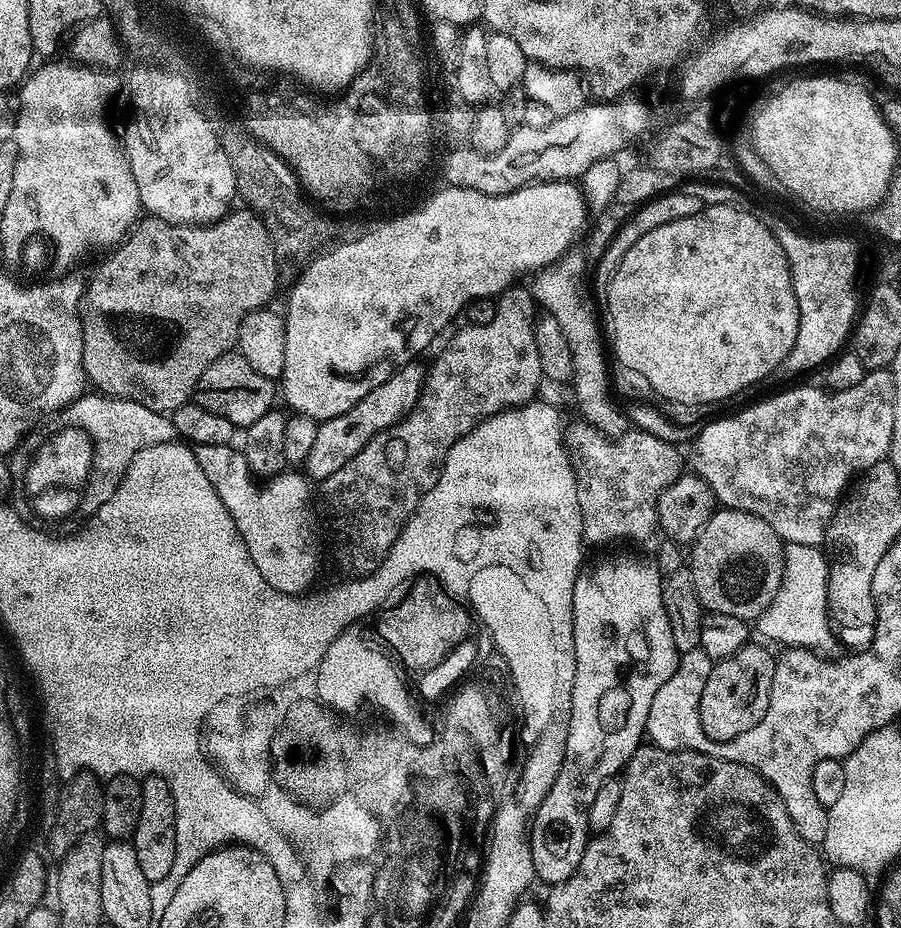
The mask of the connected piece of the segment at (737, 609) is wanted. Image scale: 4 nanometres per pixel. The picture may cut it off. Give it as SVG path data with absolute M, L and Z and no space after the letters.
M726 507L713 512L690 545L690 571L701 608L755 621L778 594L785 547L778 533L754 514Z

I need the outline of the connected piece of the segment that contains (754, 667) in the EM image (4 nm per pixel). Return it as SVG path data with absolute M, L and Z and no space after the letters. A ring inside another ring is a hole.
M746 643L742 650L730 654L730 658L717 660L709 667L706 687L700 695L699 713L702 730L706 730L710 739L718 742L733 740L762 722L770 702L777 657L771 656L763 648L765 645L760 644Z

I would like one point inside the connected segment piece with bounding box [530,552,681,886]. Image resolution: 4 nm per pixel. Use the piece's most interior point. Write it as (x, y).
(623, 648)

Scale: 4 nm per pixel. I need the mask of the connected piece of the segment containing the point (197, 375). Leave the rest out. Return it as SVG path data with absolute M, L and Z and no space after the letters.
M145 215L133 227L132 231L111 249L112 252L104 260L104 265L87 281L82 301L82 366L87 383L92 384L97 393L114 396L118 400L129 400L146 406L146 410L171 414L177 412L183 404L189 403L196 395L198 380L206 374L206 366L236 348L238 330L242 320L248 313L248 306L254 304L254 298L242 298L244 290L250 288L250 278L242 276L242 270L234 272L236 268L228 268L228 215L213 224L171 224L160 220L156 216Z

